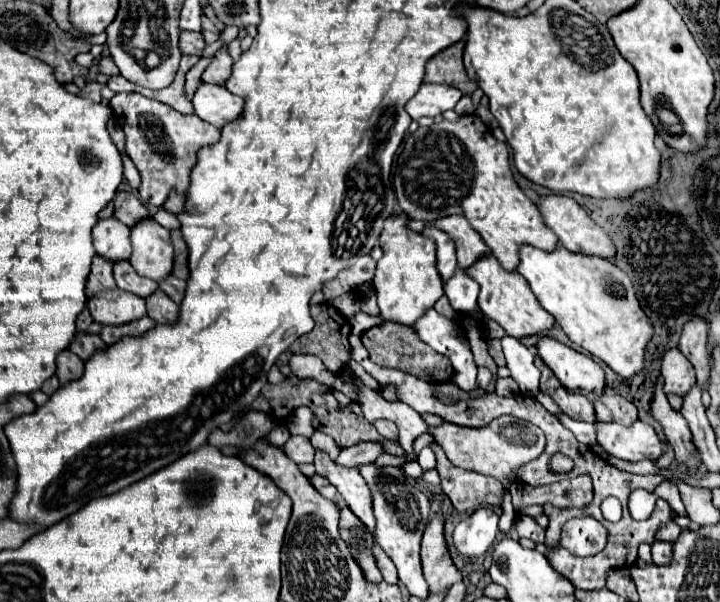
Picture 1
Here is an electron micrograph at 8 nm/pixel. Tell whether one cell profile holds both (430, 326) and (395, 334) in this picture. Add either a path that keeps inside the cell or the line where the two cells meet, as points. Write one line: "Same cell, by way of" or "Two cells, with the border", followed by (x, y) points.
Two cells, with the border (413, 326), (413, 330), (416, 330), (416, 333), (434, 351), (445, 355), (450, 360), (454, 369), (453, 382)

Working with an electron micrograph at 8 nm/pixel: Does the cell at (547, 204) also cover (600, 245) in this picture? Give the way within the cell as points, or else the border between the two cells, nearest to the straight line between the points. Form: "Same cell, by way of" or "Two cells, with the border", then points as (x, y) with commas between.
Same cell, by way of (572, 224)

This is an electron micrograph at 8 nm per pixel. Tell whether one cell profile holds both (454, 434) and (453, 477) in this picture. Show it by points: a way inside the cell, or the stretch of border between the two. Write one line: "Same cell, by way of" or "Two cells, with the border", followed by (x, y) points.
Two cells, with the border (434, 441), (439, 443), (439, 446), (442, 446), (446, 457), (456, 467), (475, 471), (480, 473), (480, 475), (495, 477), (505, 486)

